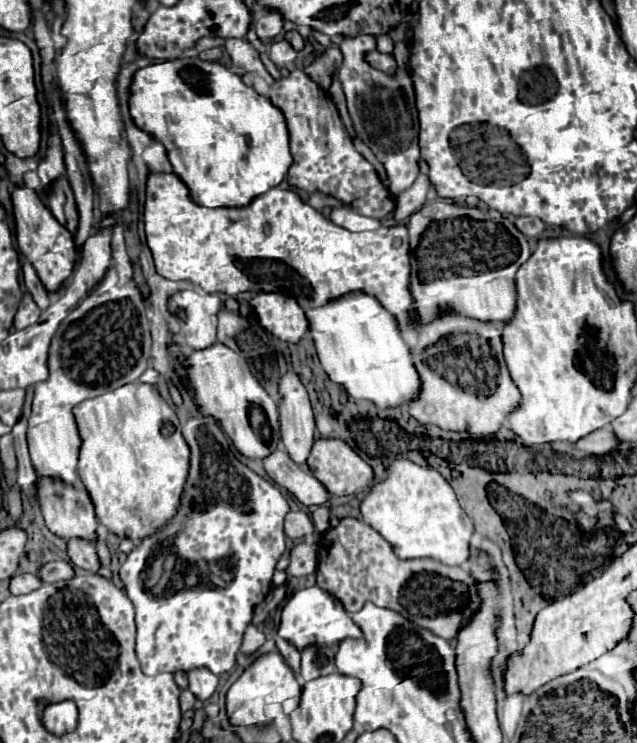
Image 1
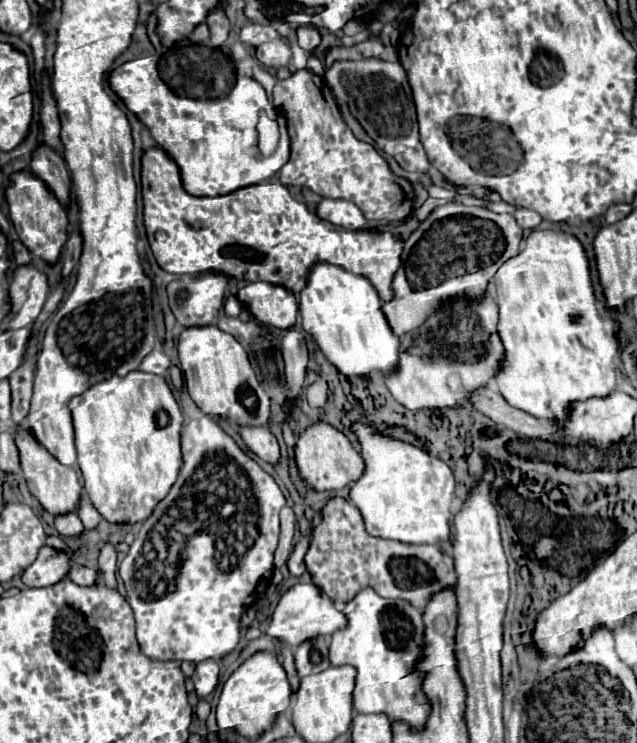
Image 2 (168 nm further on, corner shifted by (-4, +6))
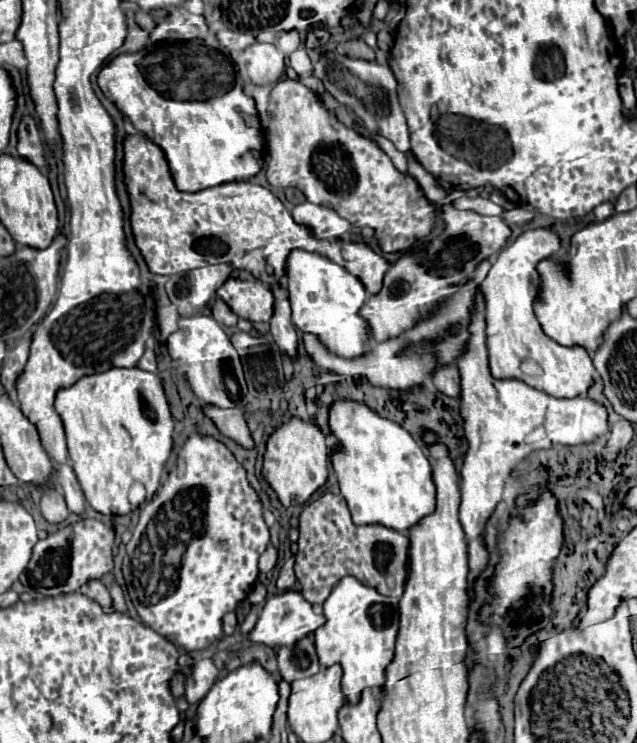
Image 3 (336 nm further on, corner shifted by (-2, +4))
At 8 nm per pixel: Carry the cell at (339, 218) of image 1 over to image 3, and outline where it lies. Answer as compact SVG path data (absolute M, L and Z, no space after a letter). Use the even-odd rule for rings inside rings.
M300 203L292 209L292 217L296 223L308 225L316 237L320 239L336 239L342 237L352 229L352 223L342 219L336 211L330 207L314 205L314 203Z

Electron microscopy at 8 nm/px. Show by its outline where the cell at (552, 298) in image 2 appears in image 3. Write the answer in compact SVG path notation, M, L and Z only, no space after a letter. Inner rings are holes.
M524 231L510 247L500 251L496 263L482 283L482 295L486 301L486 345L492 375L496 379L520 379L532 389L544 391L552 397L572 399L586 395L594 385L594 363L584 347L564 347L550 339L534 313L534 301L538 299L542 287L540 273L536 271L538 263L544 259L558 259L562 261L564 269L568 269L566 261L558 255L560 247L560 239L552 231ZM524 361L538 363L542 373L536 377L526 375L522 371Z

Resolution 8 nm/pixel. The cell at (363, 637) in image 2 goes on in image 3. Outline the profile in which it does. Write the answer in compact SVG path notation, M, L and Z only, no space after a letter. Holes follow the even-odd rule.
M344 577L326 599L324 615L326 623L316 629L320 667L330 667L334 663L342 665L342 693L350 705L356 705L364 689L384 685L384 671L388 663L392 663L400 629L398 599L380 595L376 589L362 585L356 577Z

